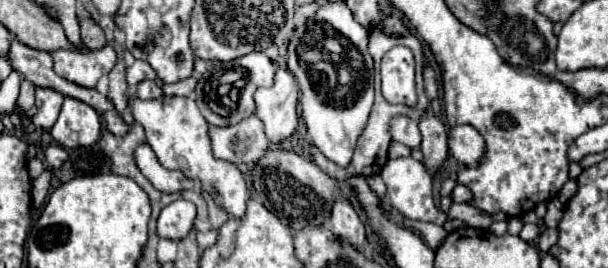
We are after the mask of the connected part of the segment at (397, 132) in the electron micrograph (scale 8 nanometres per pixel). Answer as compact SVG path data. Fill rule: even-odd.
M394 117L392 125L390 125L390 135L394 141L400 141L410 149L420 147L420 143L422 143L418 123L412 121L410 117Z

